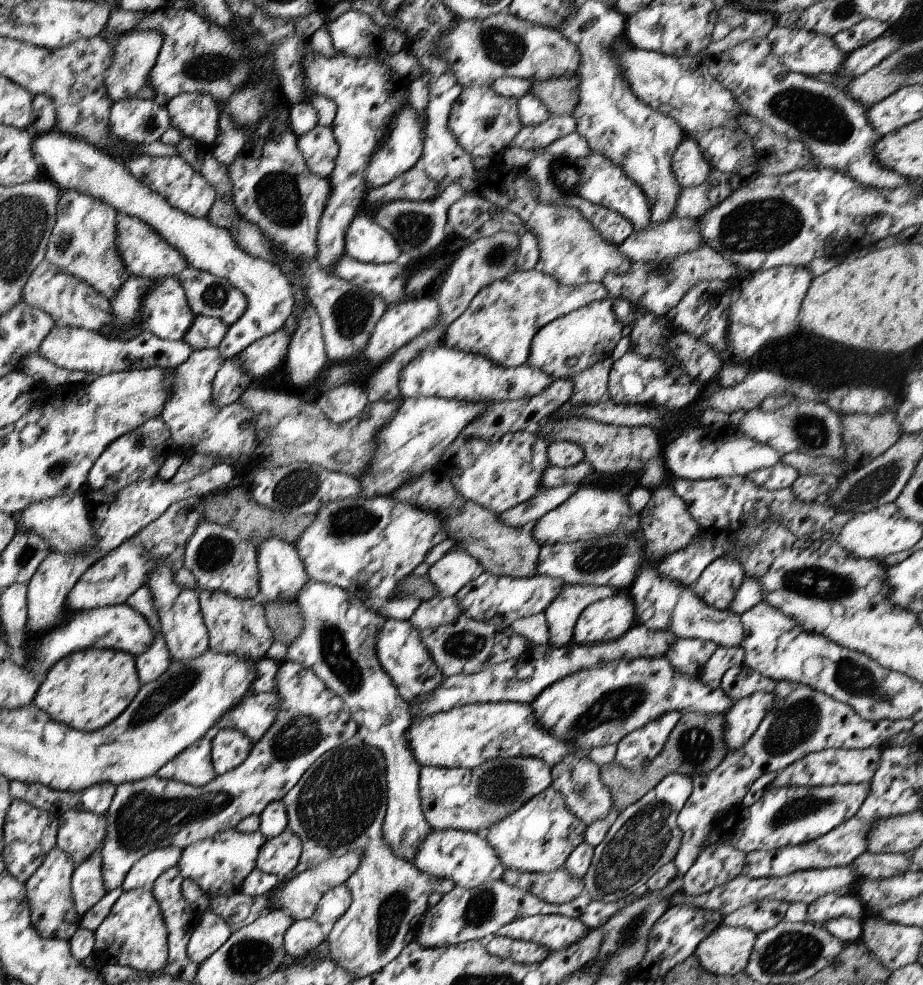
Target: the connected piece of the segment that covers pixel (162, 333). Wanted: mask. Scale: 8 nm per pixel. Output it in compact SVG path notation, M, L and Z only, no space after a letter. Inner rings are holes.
M174 277L156 280L155 285L152 285L143 296L140 312L140 322L146 330L158 338L168 340L183 340L184 334L192 326L192 322L196 320L196 316L186 300L184 287Z

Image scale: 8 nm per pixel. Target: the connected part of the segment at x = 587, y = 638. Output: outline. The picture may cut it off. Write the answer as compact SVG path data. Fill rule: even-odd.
M628 591L593 602L578 617L573 640L591 645L619 639L636 624L635 604Z

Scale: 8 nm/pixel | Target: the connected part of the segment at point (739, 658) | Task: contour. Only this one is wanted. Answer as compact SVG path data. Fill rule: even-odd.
M719 646L710 656L710 660L704 664L700 675L702 683L714 690L721 688L721 678L724 673L733 666L742 665L744 658L743 646L739 646L736 651L726 646Z

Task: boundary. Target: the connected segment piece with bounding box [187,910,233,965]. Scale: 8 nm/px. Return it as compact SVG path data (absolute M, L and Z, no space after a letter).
M214 911L201 915L187 944L187 953L197 965L204 962L232 934L225 920Z

